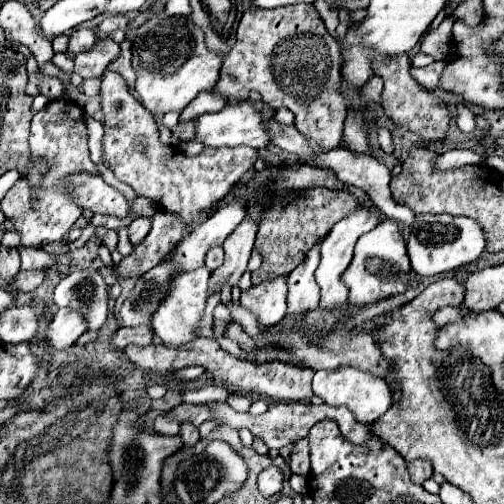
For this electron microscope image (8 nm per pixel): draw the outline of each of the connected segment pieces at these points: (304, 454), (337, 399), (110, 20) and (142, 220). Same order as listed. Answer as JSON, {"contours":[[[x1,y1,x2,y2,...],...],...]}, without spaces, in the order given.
{"contours":[[[299,439,291,449,291,473,307,475,311,471,309,467,309,439]],[[337,367,337,369,321,369,315,371,313,377,313,393,319,395,327,405,345,405,349,407,357,421,369,425,373,421,377,421,393,403,391,399,391,391,387,387,387,383,367,371,359,371,357,367]],[[109,15,109,17,105,17,105,21,99,25,99,31,105,35,105,33,111,33,111,31,115,31,115,29,127,27,127,23,129,23,129,19,127,19,125,15]],[[137,217,131,225,129,225,129,241,133,245,137,245,139,241,145,239,145,235,151,229,151,219,149,217]]]}

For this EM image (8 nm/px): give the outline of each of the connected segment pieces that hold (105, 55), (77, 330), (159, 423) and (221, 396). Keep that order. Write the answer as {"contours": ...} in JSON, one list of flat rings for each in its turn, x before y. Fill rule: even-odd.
{"contours":[[[99,39,91,51,83,51,75,55,75,71,85,79,85,77,101,77,107,63,115,59,119,53,119,45,113,43,111,39]],[[63,307,55,313,49,331,47,331,47,339,49,343,61,351,71,347,87,329,87,319,81,311,71,311,71,307]],[[159,415,155,419,155,433,161,433,161,435,177,435,179,433,179,423,167,419,165,415]],[[209,385,197,391,185,391,183,393,183,402,191,404,225,402,231,394,232,392,222,385]]]}

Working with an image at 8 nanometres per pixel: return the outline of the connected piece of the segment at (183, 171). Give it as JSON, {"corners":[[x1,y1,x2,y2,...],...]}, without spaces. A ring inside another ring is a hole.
{"corners":[[107,73,101,78,105,137,103,155,109,169,117,179,131,185,137,195,161,203,167,211,195,221,215,201,223,199,231,187,253,167,257,151,251,147,205,147,197,157,185,157,175,147,159,143,155,119,147,109,129,93,125,81,117,73]]}

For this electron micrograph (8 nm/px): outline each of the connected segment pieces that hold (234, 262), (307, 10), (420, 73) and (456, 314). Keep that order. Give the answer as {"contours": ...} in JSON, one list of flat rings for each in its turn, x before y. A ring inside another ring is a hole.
{"contours":[[[245,215,245,219,239,223,239,227,225,239,225,243,223,243,225,261,223,261,221,267,217,267,211,273,209,293,221,289,223,283,237,285,243,271,247,269,247,261,249,261,251,249,255,245,257,227,259,227,259,223,255,223,251,219,251,215]],[[287,5,279,9,249,7,239,21,235,47,225,55,215,91,229,99,245,99,249,91,259,91,261,99,273,109,287,107,295,115,295,127,311,139,315,151,329,151,339,147,347,115,347,101,341,93,341,57,341,47,325,29,315,5]],[[435,61,431,67,423,67,423,69,411,67,411,75,419,85,423,85,429,91,435,91,439,87,439,79,443,75,443,67,445,67,443,61]],[[443,307,439,311,433,313,433,321,439,325,439,327,445,327,447,323,453,323,453,321,459,321,463,315,459,309,455,307]]]}

